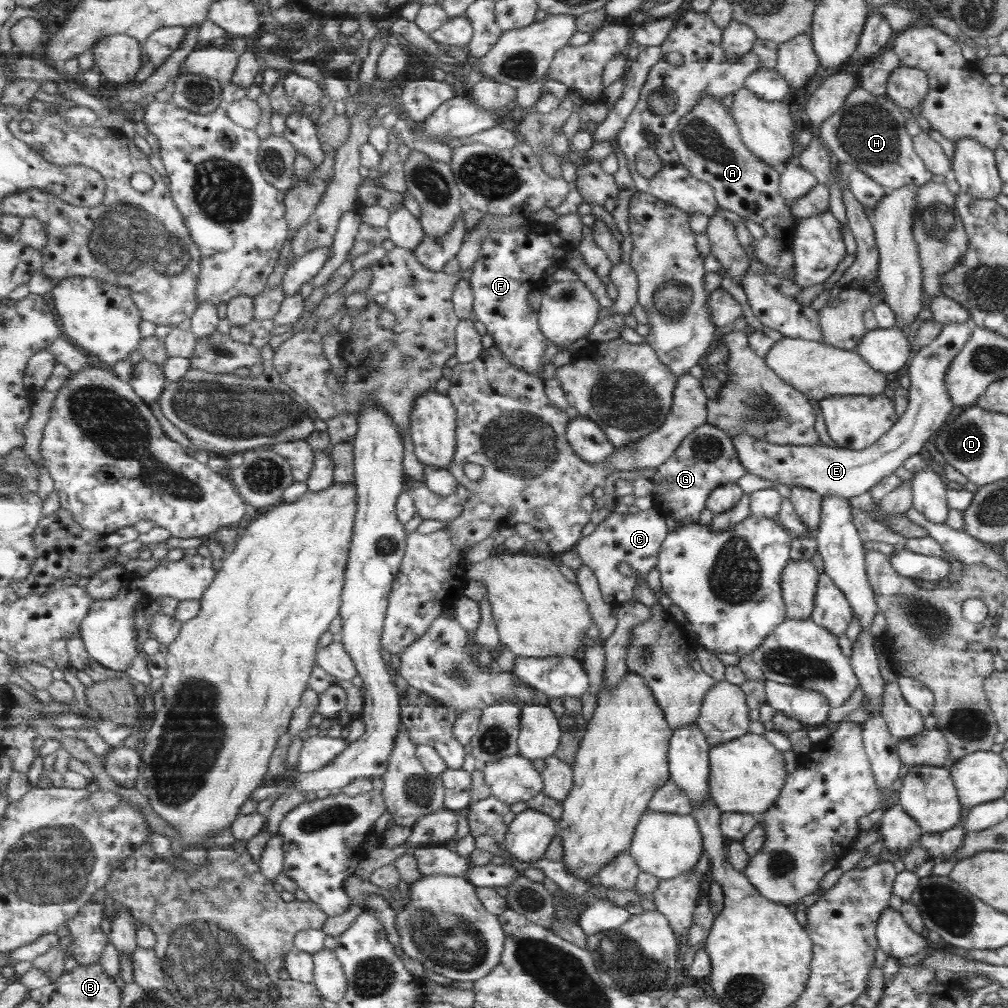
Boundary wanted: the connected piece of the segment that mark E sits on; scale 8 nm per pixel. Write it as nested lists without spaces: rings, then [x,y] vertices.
[[[971,320],[944,325],[939,336],[930,345],[922,347],[920,352],[910,360],[910,366],[908,366],[908,375],[910,377],[908,407],[902,416],[898,417],[898,420],[888,429],[888,432],[883,434],[872,446],[864,448],[862,451],[854,451],[824,444],[812,446],[768,444],[768,442],[758,440],[757,437],[750,436],[749,433],[738,434],[738,436],[731,436],[731,439],[742,467],[746,470],[746,473],[760,476],[762,480],[768,480],[773,487],[776,487],[777,484],[788,486],[788,488],[798,486],[798,488],[802,487],[816,492],[821,498],[824,498],[824,496],[840,496],[840,498],[849,501],[852,496],[868,492],[884,476],[894,475],[895,470],[903,466],[910,456],[923,452],[928,438],[936,431],[940,431],[951,419],[955,405],[951,404],[950,398],[946,393],[944,380],[946,370],[960,353],[960,350],[966,345],[975,327],[976,325]]]

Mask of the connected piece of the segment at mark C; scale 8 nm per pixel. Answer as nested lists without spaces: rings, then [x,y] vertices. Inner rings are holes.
[[[655,506],[648,510],[640,510],[624,514],[613,511],[602,524],[596,525],[595,530],[584,536],[573,551],[582,555],[584,563],[592,567],[598,575],[604,599],[614,608],[619,608],[626,602],[634,600],[634,590],[638,588],[639,580],[646,582],[646,577],[660,562],[662,546],[671,533],[668,518]],[[622,562],[627,562],[636,574],[626,576],[618,570]]]

